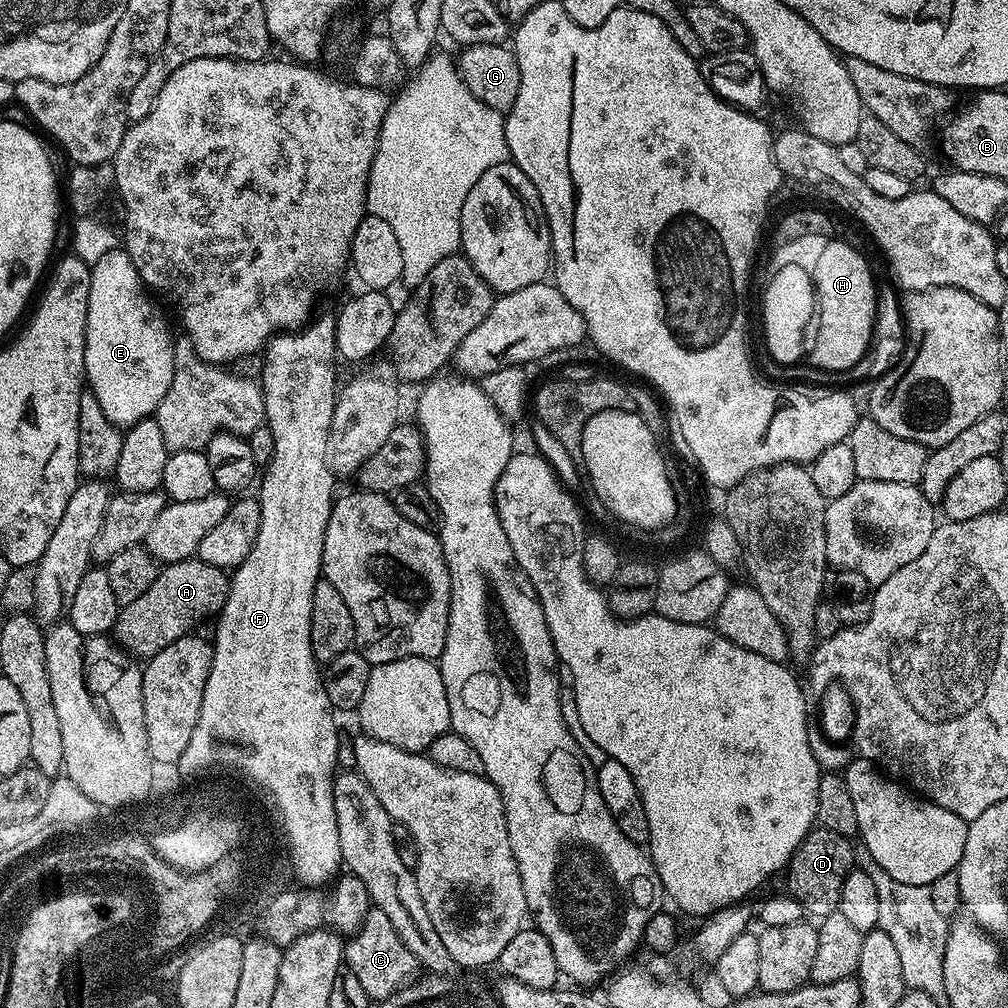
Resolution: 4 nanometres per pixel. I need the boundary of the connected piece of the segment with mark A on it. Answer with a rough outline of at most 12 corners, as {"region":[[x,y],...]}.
{"region":[[163,565],[116,615],[115,643],[151,660],[219,616],[230,576]]}

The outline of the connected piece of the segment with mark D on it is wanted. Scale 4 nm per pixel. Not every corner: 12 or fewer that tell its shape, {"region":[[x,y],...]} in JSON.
{"region":[[816,826],[788,862],[787,895],[812,918],[840,907],[858,864],[847,836]]}

